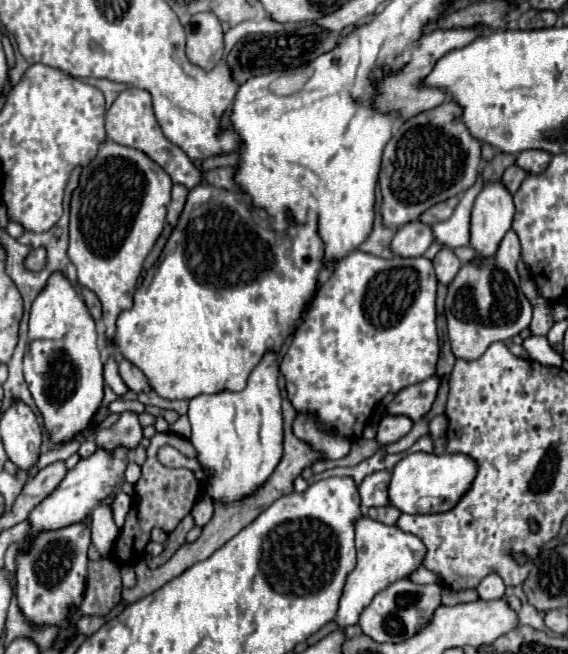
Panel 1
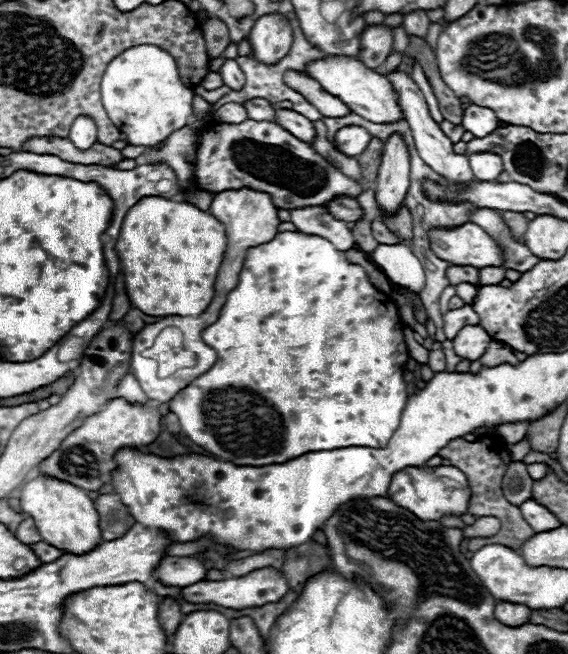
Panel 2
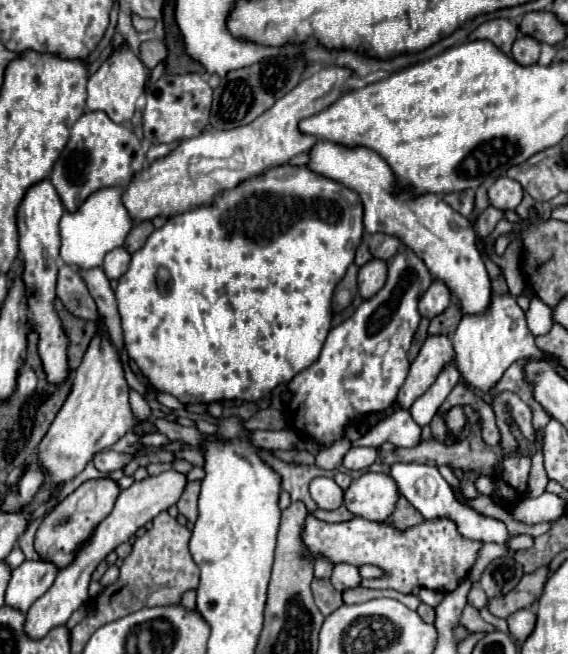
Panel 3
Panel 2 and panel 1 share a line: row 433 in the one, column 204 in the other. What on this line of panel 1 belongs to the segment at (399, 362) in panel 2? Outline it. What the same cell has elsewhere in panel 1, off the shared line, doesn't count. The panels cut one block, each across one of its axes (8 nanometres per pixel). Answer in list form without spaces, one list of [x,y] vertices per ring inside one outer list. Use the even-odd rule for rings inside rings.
[[[204,182],[204,184],[198,184],[196,188],[192,188],[188,192],[188,200],[186,200],[186,206],[180,214],[180,220],[178,220],[178,224],[174,226],[174,230],[170,234],[172,238],[168,238],[158,262],[153,266],[151,272],[144,277],[140,288],[134,292],[134,306],[120,314],[118,330],[116,330],[116,350],[120,350],[120,354],[124,358],[128,358],[132,364],[136,364],[144,372],[144,376],[148,378],[150,388],[160,398],[166,398],[166,400],[192,400],[194,396],[200,396],[200,394],[216,394],[216,392],[224,392],[224,390],[230,390],[230,392],[244,390],[250,372],[256,368],[256,364],[262,360],[262,356],[266,352],[280,352],[280,348],[284,346],[288,336],[294,334],[296,328],[304,322],[302,314],[312,304],[312,300],[316,298],[318,274],[320,274],[322,266],[298,268],[290,260],[292,240],[286,234],[288,224],[290,224],[288,212],[284,212],[284,216],[274,218],[264,208],[256,208],[252,204],[252,198],[242,190],[222,190],[222,188],[216,188],[208,182]]]

